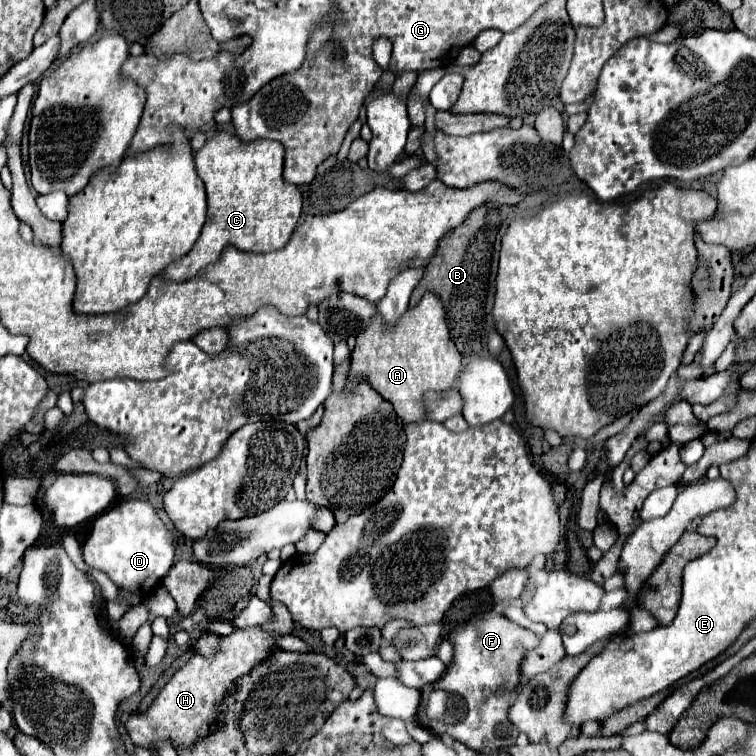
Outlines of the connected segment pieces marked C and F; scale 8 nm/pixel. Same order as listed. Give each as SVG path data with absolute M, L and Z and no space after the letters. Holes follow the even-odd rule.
M218 131L210 137L194 155L196 171L208 193L208 215L202 235L192 249L182 259L170 263L162 275L174 281L190 279L214 263L226 245L254 253L268 253L284 247L302 213L302 191L282 177L284 155L284 145L272 139L246 143L226 131Z
M488 611L486 615L478 615L476 623L466 623L454 629L450 633L450 643L454 647L452 663L448 665L444 677L432 683L428 693L422 695L422 703L416 713L418 725L438 737L448 735L476 753L494 753L502 747L514 745L518 731L516 727L512 729L512 723L508 721L508 707L516 701L514 693L520 679L520 661L538 645L538 637L504 615ZM432 691L438 693L438 703L442 703L438 705L442 709L436 711L442 713L440 717L430 713L428 697Z

